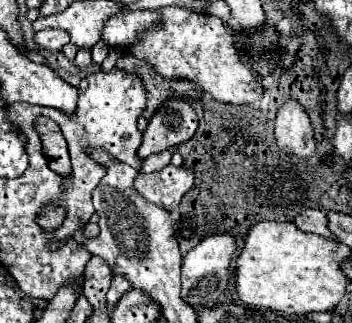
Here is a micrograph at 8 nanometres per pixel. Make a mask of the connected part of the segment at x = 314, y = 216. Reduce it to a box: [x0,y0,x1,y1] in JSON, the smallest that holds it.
[293,209,333,237]

